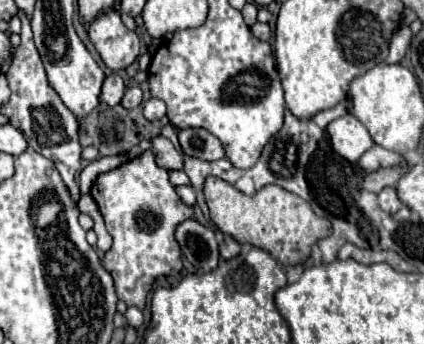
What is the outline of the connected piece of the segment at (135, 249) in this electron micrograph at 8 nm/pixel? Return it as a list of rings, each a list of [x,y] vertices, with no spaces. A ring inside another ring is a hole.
[[[152,150],[128,160],[120,168],[100,174],[90,190],[90,196],[98,204],[106,230],[114,240],[102,264],[114,278],[116,296],[128,306],[142,310],[154,280],[182,270],[182,252],[178,242],[174,242],[174,230],[178,222],[190,218],[194,210],[178,198],[168,180],[168,170],[156,166]]]

